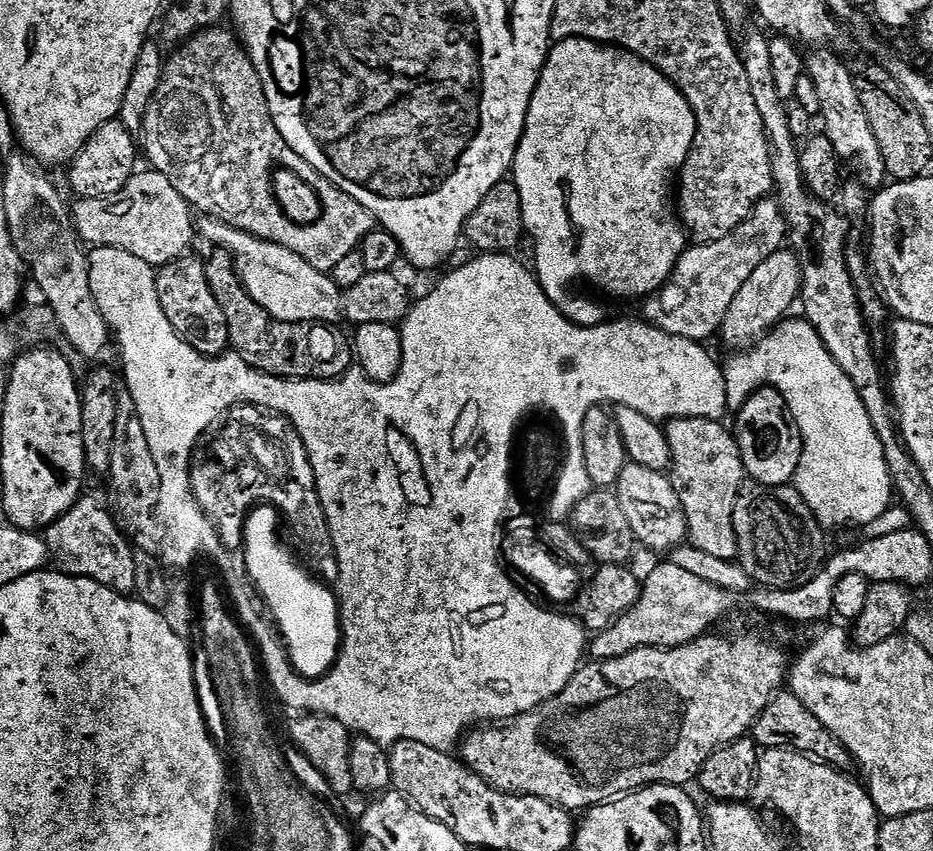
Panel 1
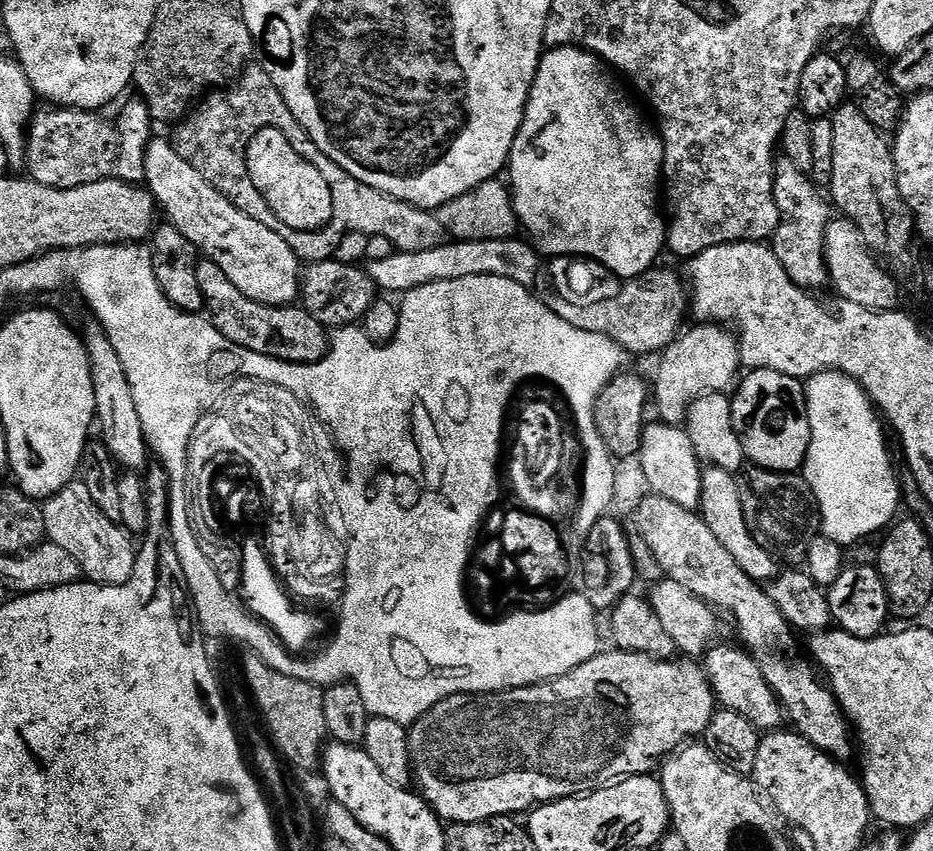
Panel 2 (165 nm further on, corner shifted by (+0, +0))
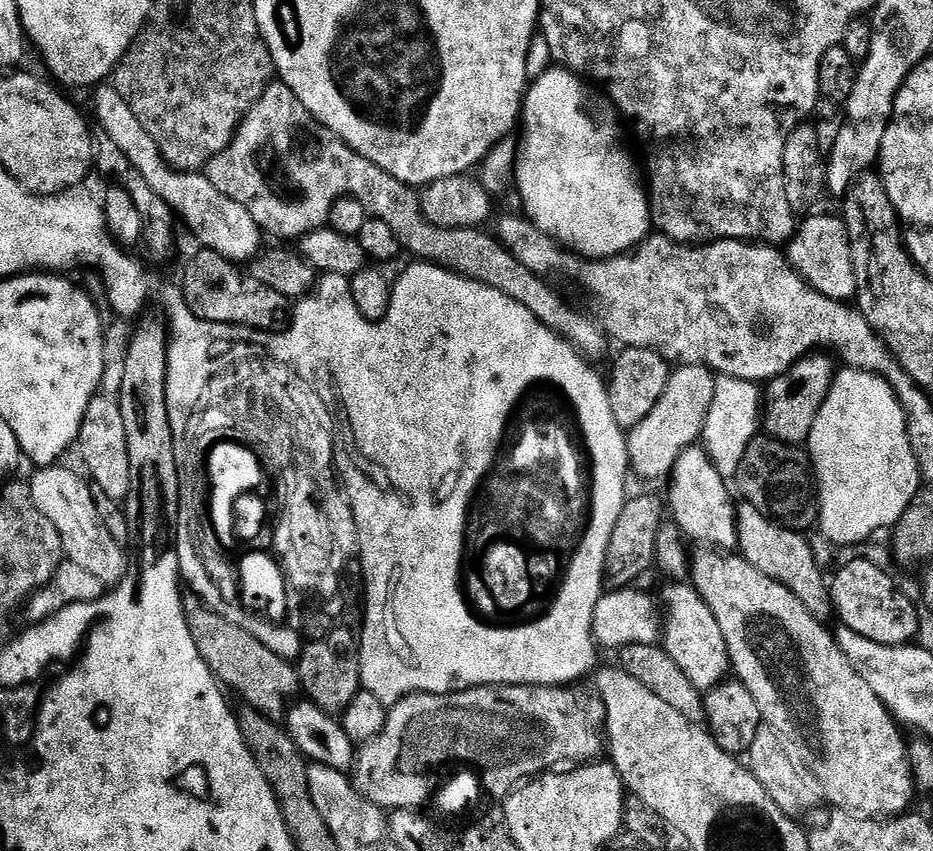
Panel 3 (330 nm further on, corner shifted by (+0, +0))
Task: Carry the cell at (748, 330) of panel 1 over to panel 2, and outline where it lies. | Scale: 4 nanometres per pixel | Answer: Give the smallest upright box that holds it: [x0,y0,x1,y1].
[654,322,742,425]

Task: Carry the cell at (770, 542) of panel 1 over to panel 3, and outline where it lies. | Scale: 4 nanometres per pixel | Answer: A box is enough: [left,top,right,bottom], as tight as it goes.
[734,434,820,534]

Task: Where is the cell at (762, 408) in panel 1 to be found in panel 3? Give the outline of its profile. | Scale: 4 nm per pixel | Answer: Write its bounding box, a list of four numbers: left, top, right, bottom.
[762,354,837,445]

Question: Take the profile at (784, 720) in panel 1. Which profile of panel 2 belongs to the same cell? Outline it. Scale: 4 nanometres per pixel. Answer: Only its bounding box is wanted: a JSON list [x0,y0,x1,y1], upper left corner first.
[702,642,786,733]

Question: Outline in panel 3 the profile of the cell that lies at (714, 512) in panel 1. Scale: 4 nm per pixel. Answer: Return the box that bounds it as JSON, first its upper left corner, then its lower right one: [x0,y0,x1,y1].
[736,502,834,622]

